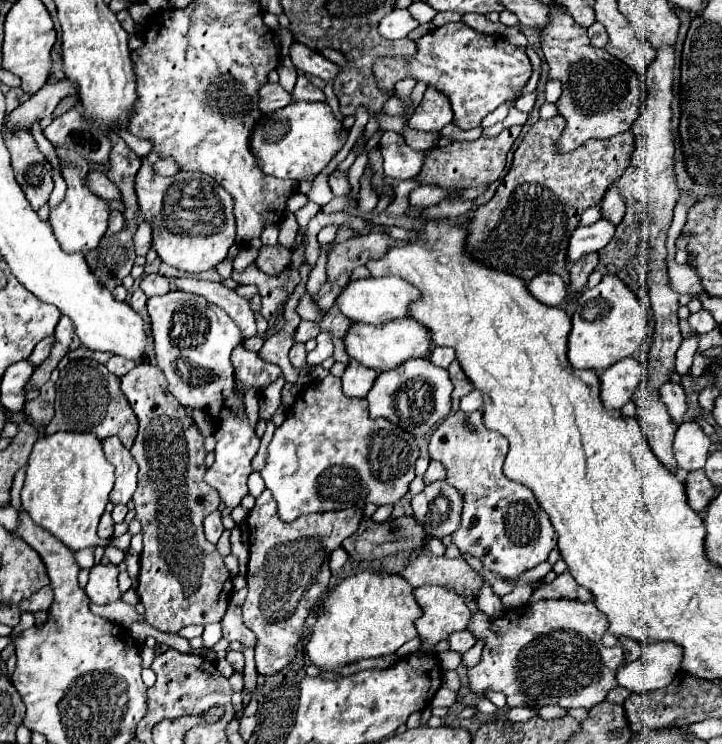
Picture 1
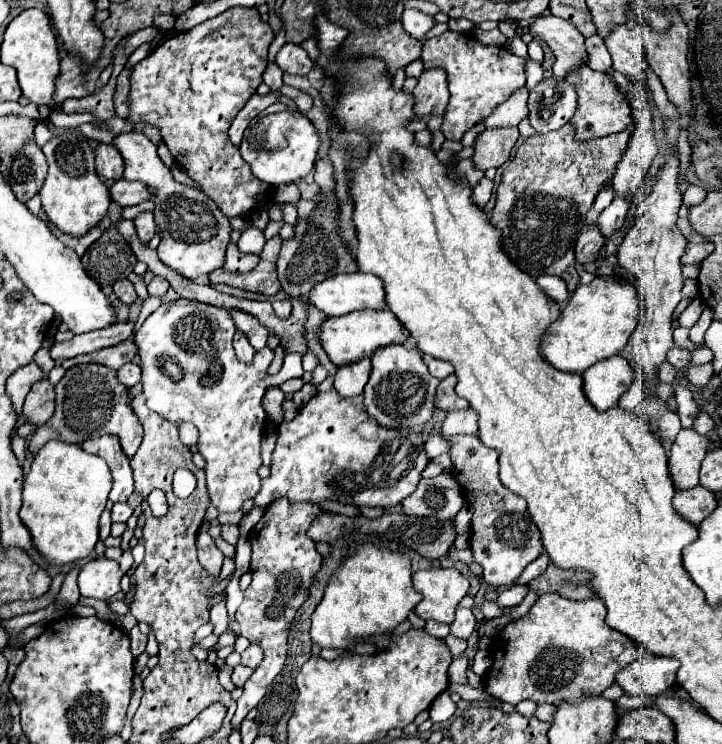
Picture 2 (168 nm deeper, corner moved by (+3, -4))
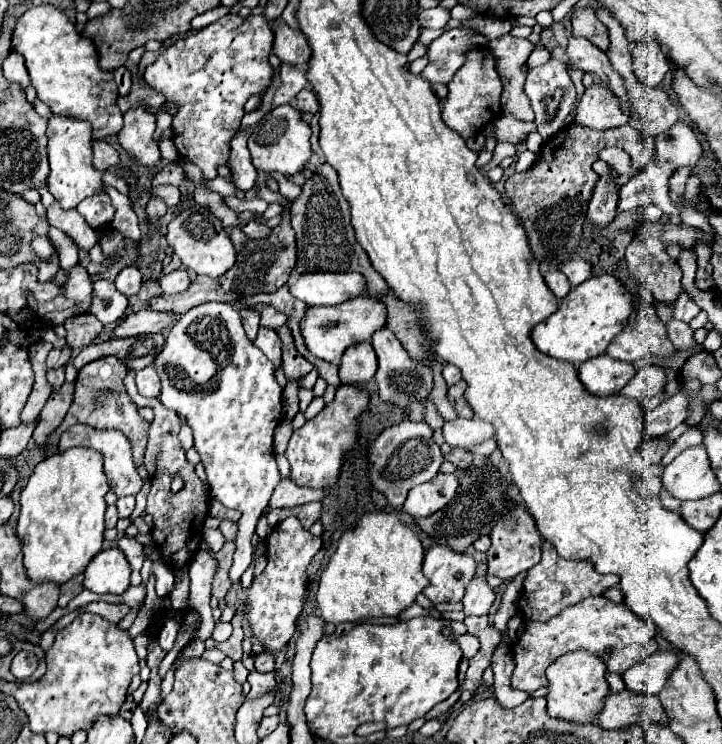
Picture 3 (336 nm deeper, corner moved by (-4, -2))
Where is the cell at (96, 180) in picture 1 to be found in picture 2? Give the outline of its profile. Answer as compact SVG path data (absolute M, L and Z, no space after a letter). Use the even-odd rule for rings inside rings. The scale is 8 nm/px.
M118 180L112 188L110 188L110 196L116 204L120 204L122 208L126 206L136 206L142 202L152 200L152 194L156 190L144 186L142 182L128 182L128 180Z

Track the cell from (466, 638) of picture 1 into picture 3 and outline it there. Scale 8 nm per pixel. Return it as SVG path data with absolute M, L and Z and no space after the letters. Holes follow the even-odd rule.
M475 576L471 584L467 586L463 606L465 606L465 616L485 616L495 600L493 590L487 586L485 576Z

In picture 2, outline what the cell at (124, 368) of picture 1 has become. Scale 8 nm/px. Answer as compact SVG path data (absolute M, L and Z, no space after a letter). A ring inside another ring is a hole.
M124 364L120 370L118 370L118 380L126 386L126 388L134 388L142 378L142 372L140 372L140 366L138 364Z

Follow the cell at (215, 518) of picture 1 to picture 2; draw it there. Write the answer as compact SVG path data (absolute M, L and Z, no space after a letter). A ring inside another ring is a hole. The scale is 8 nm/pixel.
M202 524L200 532L198 532L198 560L202 562L204 570L208 570L210 576L218 576L220 574L220 568L222 568L224 554L216 548L214 540L210 538L208 526L210 524Z

